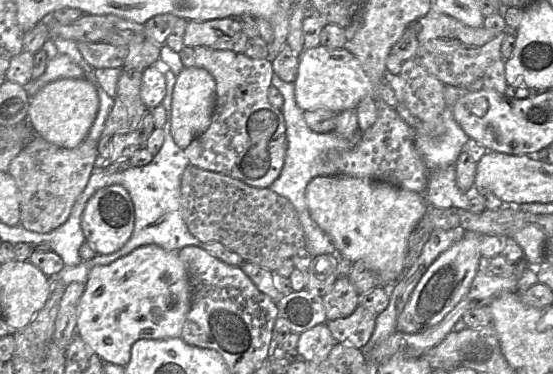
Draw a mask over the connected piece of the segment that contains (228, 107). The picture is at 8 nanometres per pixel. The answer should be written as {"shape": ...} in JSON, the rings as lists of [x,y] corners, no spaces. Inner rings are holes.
{"shape":[[[185,46],[179,56],[184,67],[203,68],[216,82],[216,102],[210,126],[184,149],[189,163],[238,179],[249,186],[269,188],[282,171],[288,148],[281,109],[268,101],[274,73],[271,61],[205,46]]]}

